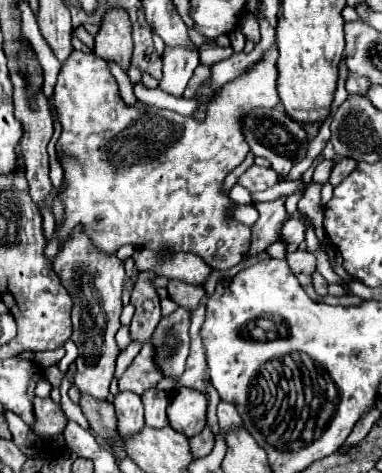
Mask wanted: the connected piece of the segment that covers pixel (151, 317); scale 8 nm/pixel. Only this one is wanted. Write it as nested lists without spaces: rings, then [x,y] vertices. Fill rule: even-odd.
[[[140,273],[138,283],[132,291],[132,303],[136,307],[136,315],[130,323],[130,335],[134,341],[148,341],[150,333],[154,333],[158,321],[160,321],[160,299],[156,295],[156,289],[152,287],[154,273]]]

